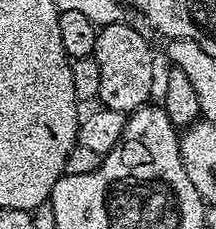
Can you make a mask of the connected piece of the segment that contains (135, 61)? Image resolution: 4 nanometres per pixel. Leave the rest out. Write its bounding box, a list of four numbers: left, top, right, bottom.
[94,23,155,114]

